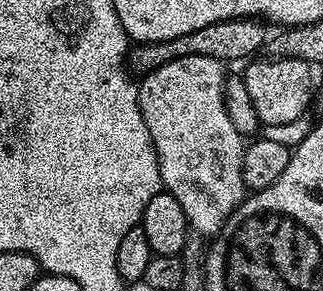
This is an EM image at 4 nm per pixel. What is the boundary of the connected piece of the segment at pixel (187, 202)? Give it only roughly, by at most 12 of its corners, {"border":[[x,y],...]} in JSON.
{"border":[[225,65],[138,84],[160,183],[215,237],[246,195]]}

